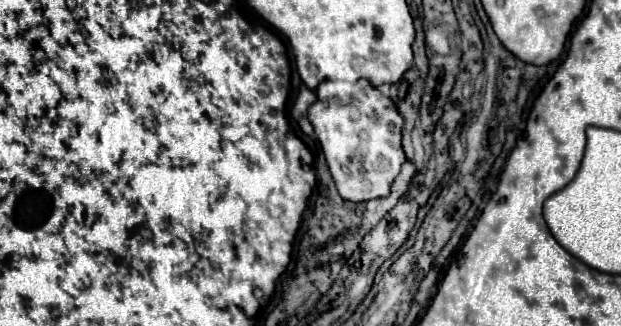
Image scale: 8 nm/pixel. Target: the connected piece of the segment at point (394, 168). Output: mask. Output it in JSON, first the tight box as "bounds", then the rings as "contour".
{"bounds":[308,78,406,202],"contour":[[[360,78],[356,84],[342,80],[324,80],[316,88],[318,100],[308,108],[308,120],[314,126],[324,150],[330,174],[338,194],[350,202],[376,200],[390,194],[390,186],[406,162],[402,148],[404,116],[380,88]]]}

